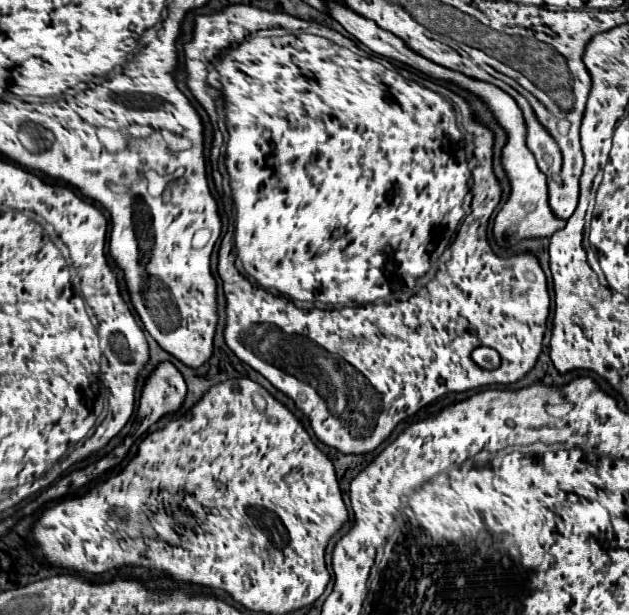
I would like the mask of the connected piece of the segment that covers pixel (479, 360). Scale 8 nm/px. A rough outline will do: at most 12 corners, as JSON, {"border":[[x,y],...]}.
{"border":[[489,347],[473,351],[473,361],[483,369],[497,369],[499,355]]}

